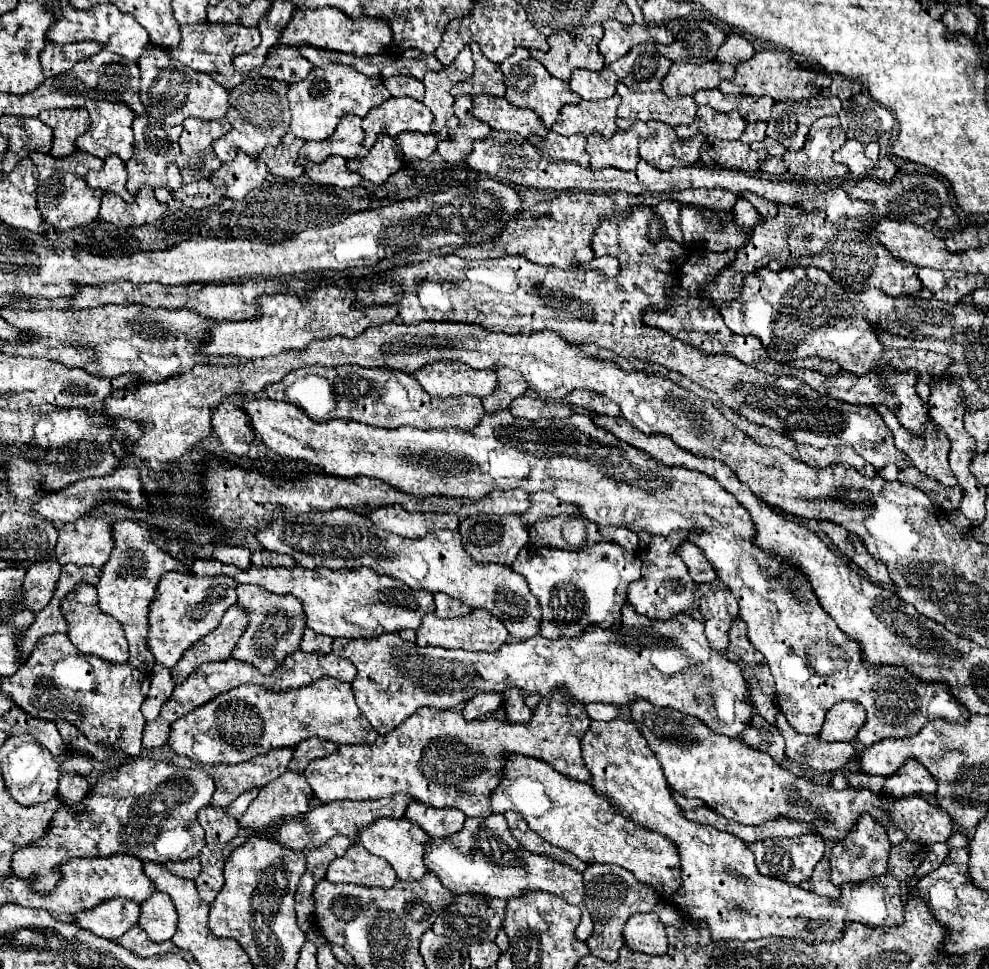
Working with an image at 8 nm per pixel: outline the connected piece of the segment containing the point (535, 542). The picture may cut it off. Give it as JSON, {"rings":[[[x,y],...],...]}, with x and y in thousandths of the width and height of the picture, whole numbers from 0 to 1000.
{"rings":[[[567,533],[545,537],[535,543],[535,563],[555,563],[555,566],[571,566],[571,557],[567,555]]]}

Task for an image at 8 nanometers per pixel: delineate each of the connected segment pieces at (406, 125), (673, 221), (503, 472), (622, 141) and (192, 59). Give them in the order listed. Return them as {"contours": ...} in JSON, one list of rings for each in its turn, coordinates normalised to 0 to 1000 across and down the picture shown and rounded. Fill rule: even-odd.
{"contours":[[[[393,101],[389,107],[375,111],[373,118],[367,122],[369,144],[367,149],[375,153],[381,144],[381,138],[401,140],[410,134],[424,134],[436,136],[438,118],[432,109],[428,109],[420,101]]],[[[670,206],[666,213],[662,213],[662,219],[668,221],[672,239],[680,248],[691,250],[691,241],[689,241],[689,235],[687,235],[687,217],[689,217],[689,211],[683,208],[683,206]]],[[[246,411],[244,421],[250,427],[256,448],[266,458],[290,473],[314,477],[335,491],[383,493],[397,504],[403,504],[405,508],[428,514],[452,512],[488,516],[498,506],[527,504],[535,510],[549,506],[557,508],[573,520],[583,522],[587,530],[592,530],[598,539],[606,543],[624,543],[638,549],[658,549],[668,553],[674,553],[678,549],[695,549],[695,559],[707,563],[713,570],[715,578],[725,590],[725,599],[729,599],[745,617],[749,627],[747,636],[755,644],[755,656],[759,665],[774,677],[784,700],[784,720],[788,722],[786,727],[796,745],[810,757],[826,760],[832,749],[832,739],[842,727],[850,722],[869,724],[877,735],[877,743],[869,753],[869,766],[873,770],[881,770],[883,764],[887,766],[893,762],[923,760],[929,747],[935,749],[941,743],[976,747],[982,739],[978,729],[974,735],[974,727],[953,704],[933,706],[933,702],[921,696],[917,689],[897,685],[875,687],[869,665],[854,656],[854,652],[848,652],[844,640],[836,632],[832,632],[828,617],[822,613],[818,596],[796,578],[790,578],[788,572],[784,574],[780,570],[774,570],[763,561],[763,541],[759,539],[757,528],[743,516],[743,512],[733,508],[733,504],[729,504],[725,495],[705,485],[668,479],[660,471],[656,471],[656,466],[626,454],[622,448],[610,442],[604,442],[594,427],[579,427],[565,433],[531,433],[519,429],[515,423],[507,423],[490,427],[486,438],[476,446],[464,446],[458,442],[424,444],[418,440],[391,444],[349,431],[339,431],[323,438],[296,417],[280,415],[274,411]]],[[[644,126],[636,134],[622,136],[616,144],[608,138],[598,138],[594,142],[594,157],[598,159],[598,171],[612,173],[622,171],[630,175],[642,173],[646,167],[646,147],[656,140],[656,130]]],[[[189,25],[189,27],[183,27],[183,45],[177,50],[165,50],[165,52],[169,54],[169,58],[181,62],[183,66],[211,76],[223,89],[238,91],[248,83],[248,76],[238,72],[236,62],[242,56],[254,54],[262,45],[264,45],[264,37],[260,29],[248,29],[240,25],[215,25],[215,31],[213,31],[213,25],[195,25],[195,27]]]]}

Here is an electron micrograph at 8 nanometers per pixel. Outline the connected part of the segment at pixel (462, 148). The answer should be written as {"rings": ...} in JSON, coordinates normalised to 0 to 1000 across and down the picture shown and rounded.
{"rings":[[[464,99],[460,101],[458,107],[460,120],[464,122],[462,134],[454,140],[454,144],[448,144],[442,151],[442,157],[452,165],[452,167],[462,167],[470,165],[470,161],[478,155],[478,147],[492,142],[496,132],[494,128],[488,128],[482,124],[476,116],[476,99]]]}

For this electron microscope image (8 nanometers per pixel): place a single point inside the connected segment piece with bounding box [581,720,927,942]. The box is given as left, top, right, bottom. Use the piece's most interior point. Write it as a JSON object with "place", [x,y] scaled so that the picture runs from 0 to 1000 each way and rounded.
{"place":[729,918]}

